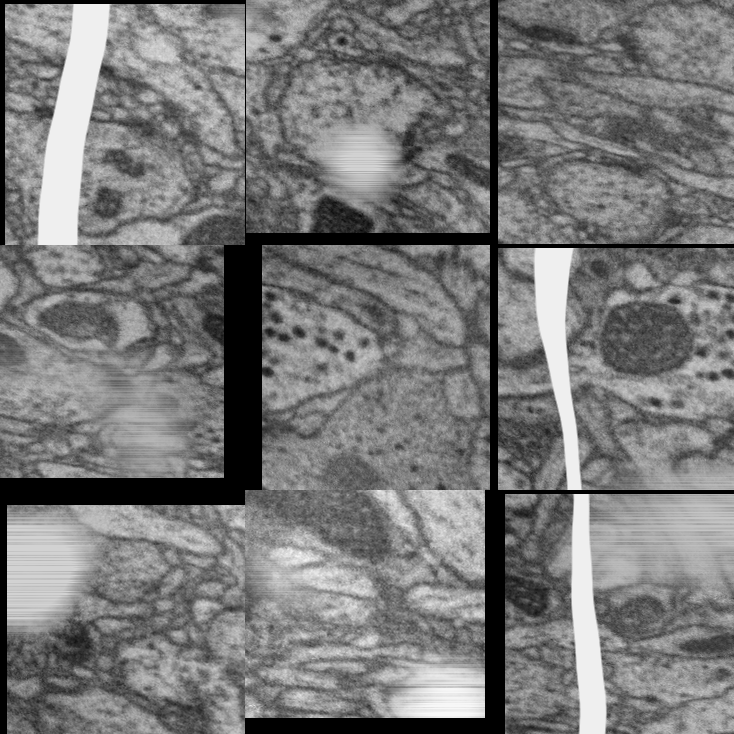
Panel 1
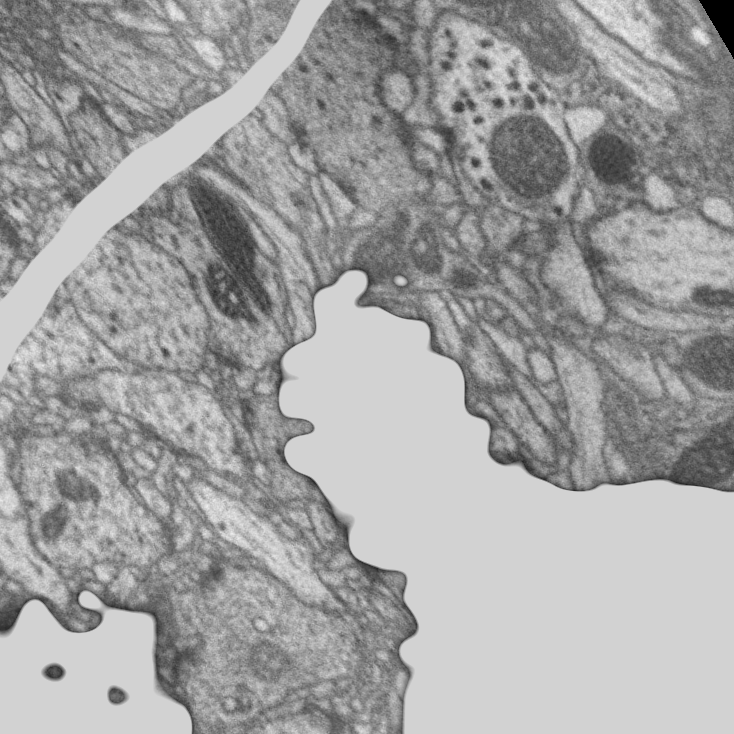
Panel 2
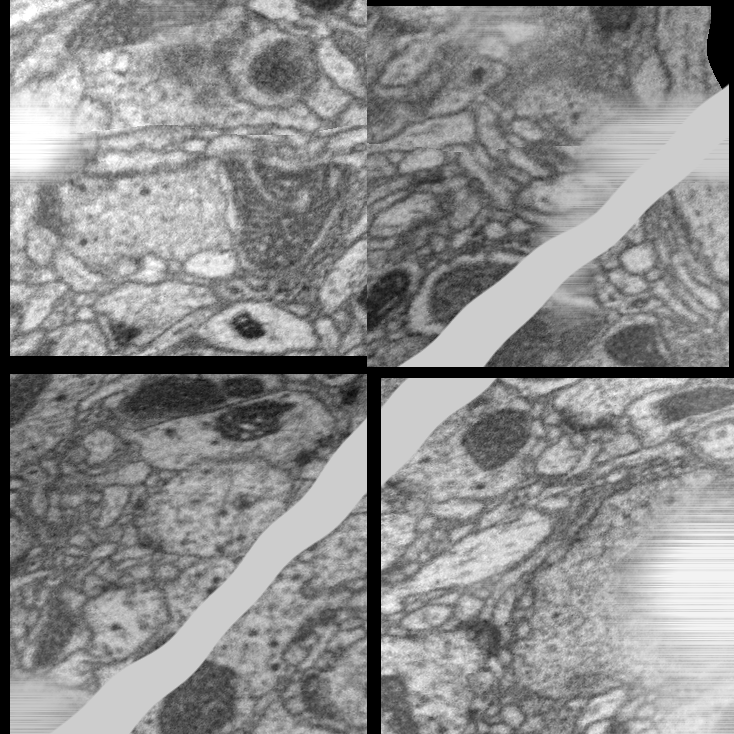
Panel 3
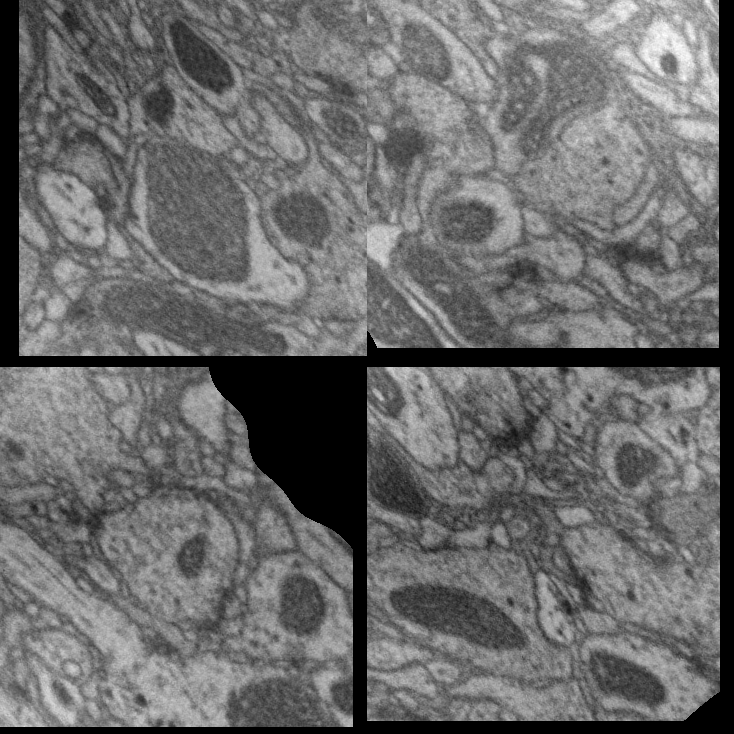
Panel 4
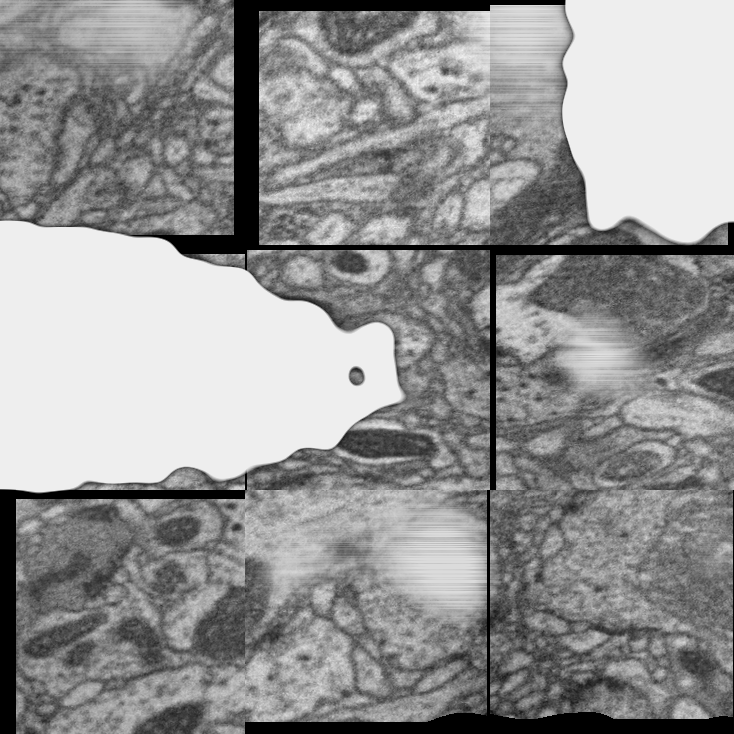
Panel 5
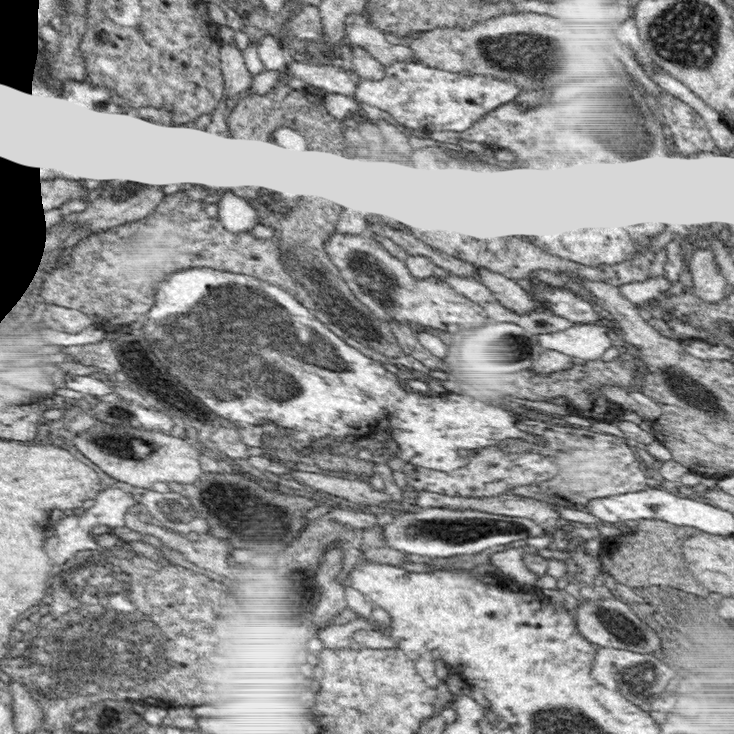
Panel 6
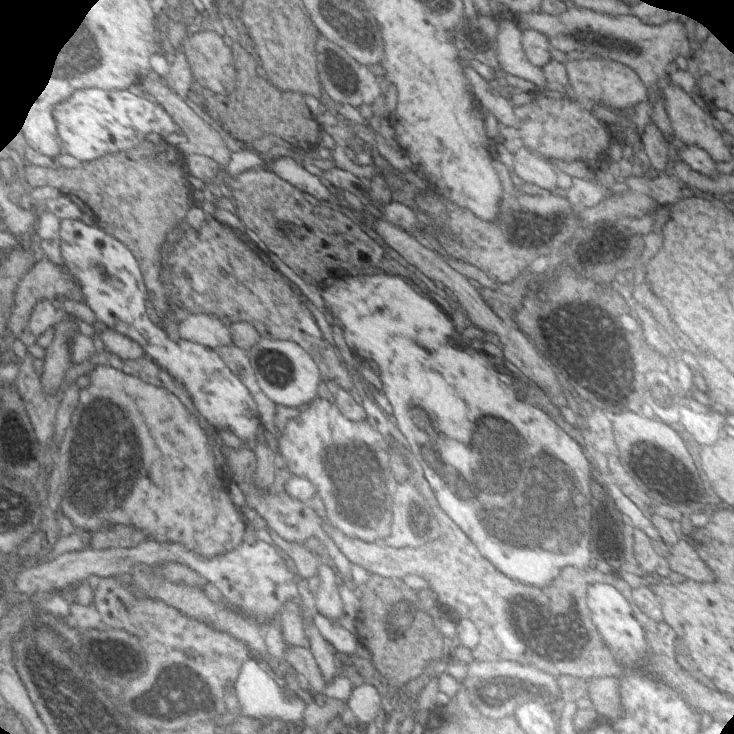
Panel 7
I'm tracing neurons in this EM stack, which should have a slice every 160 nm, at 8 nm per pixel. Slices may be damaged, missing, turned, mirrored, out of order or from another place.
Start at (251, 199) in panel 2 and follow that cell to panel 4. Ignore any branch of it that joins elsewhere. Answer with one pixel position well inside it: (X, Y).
(664, 50)

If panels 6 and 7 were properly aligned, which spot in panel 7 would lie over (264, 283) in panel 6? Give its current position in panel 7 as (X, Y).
(465, 537)

